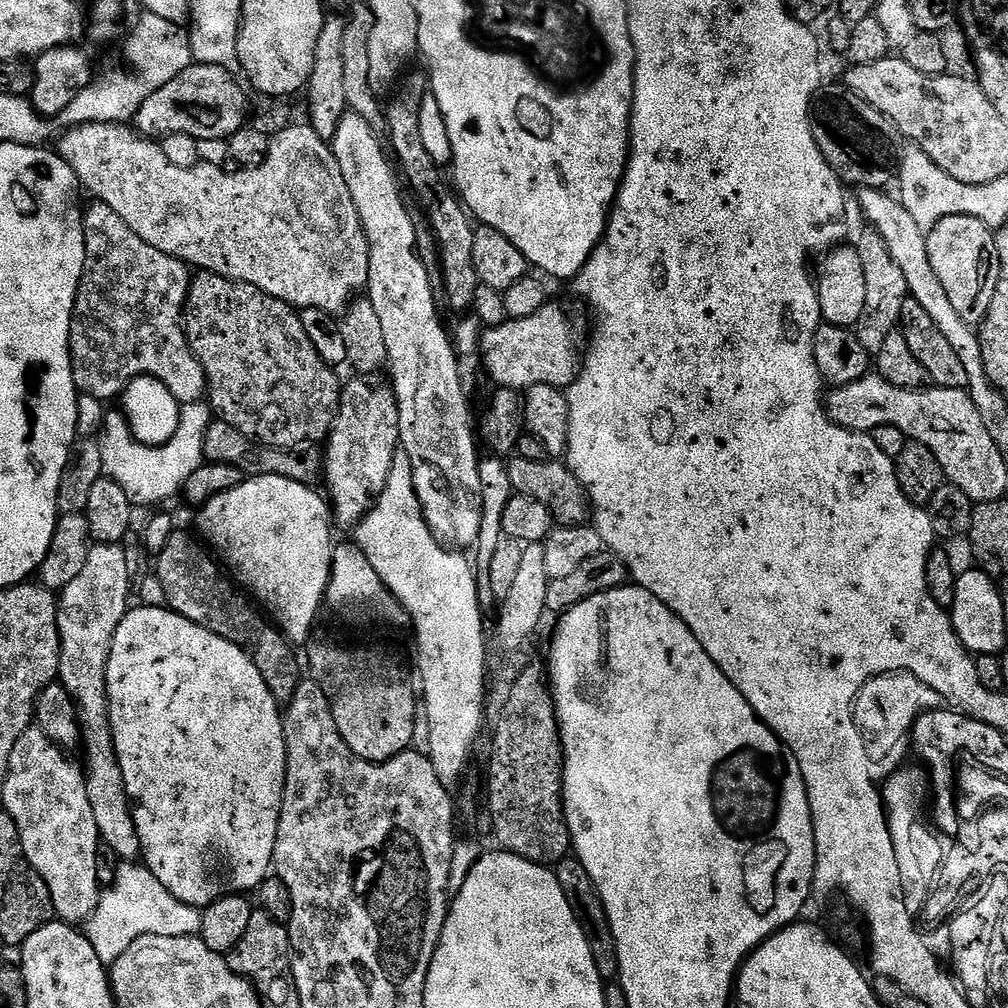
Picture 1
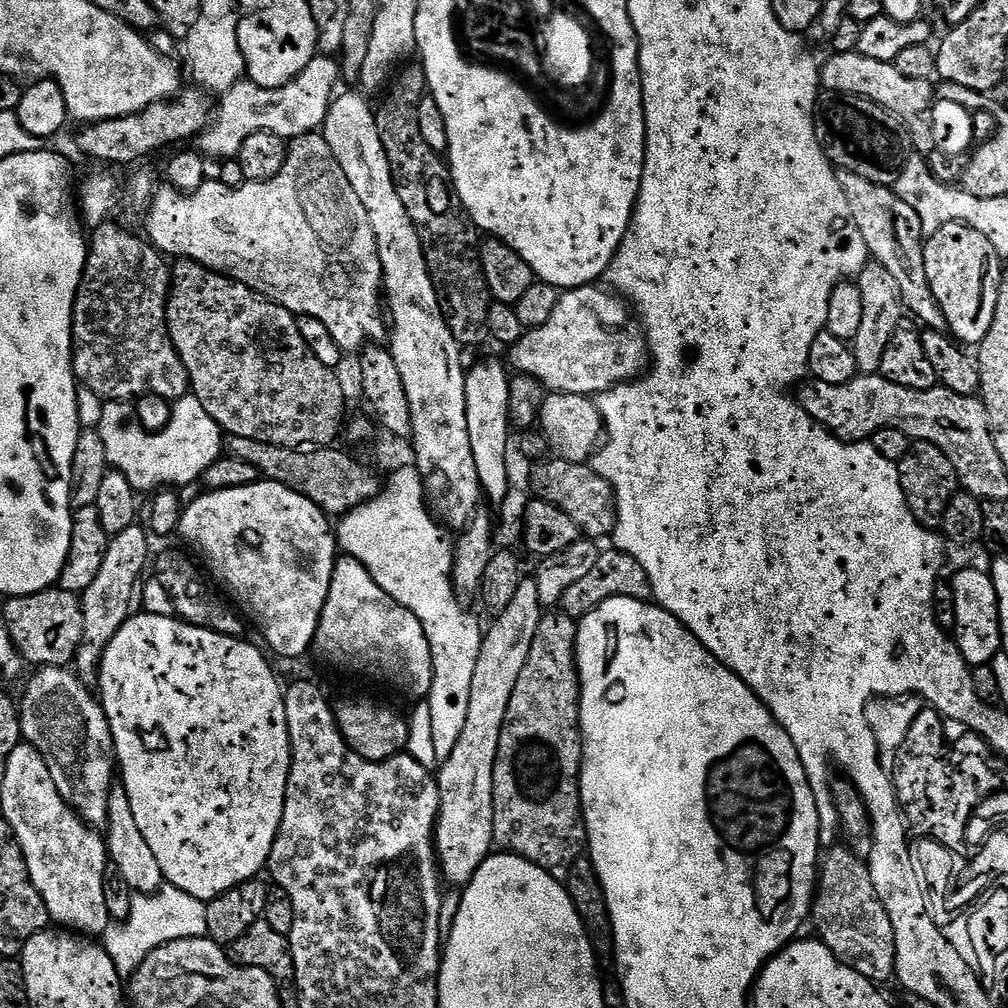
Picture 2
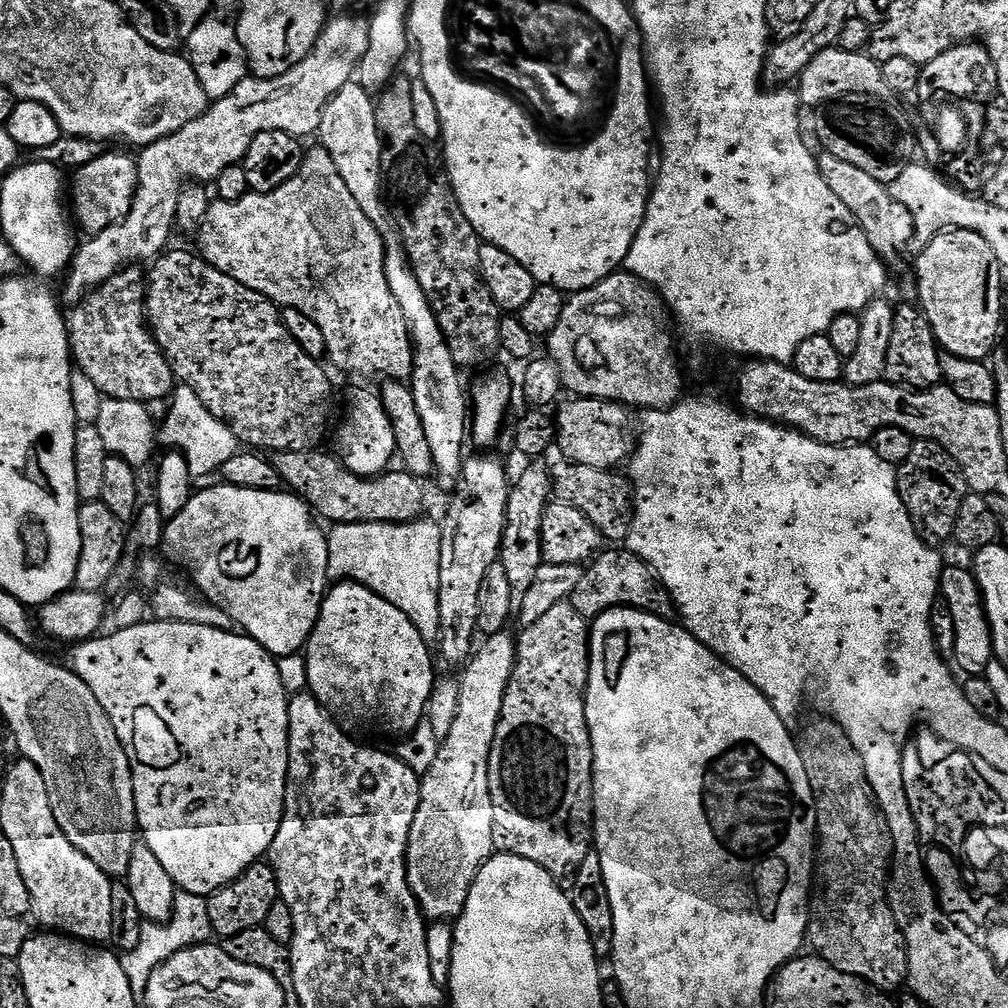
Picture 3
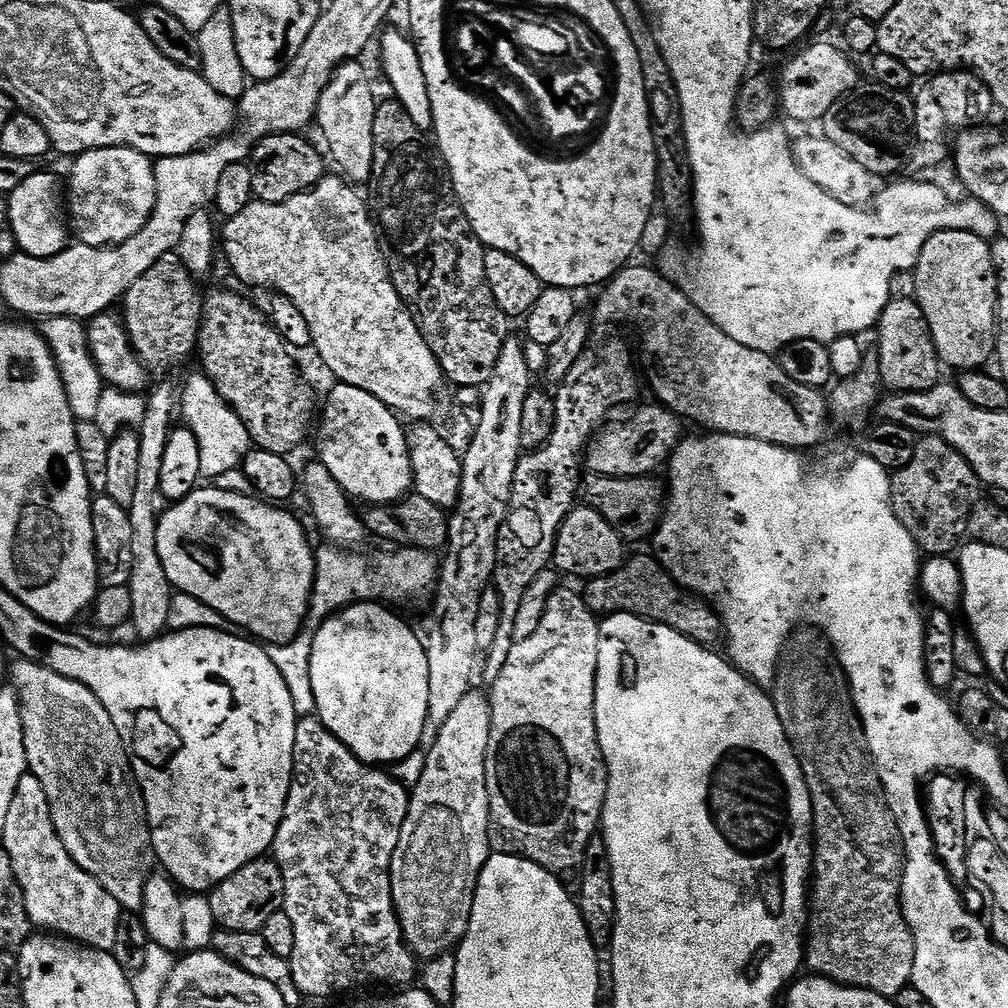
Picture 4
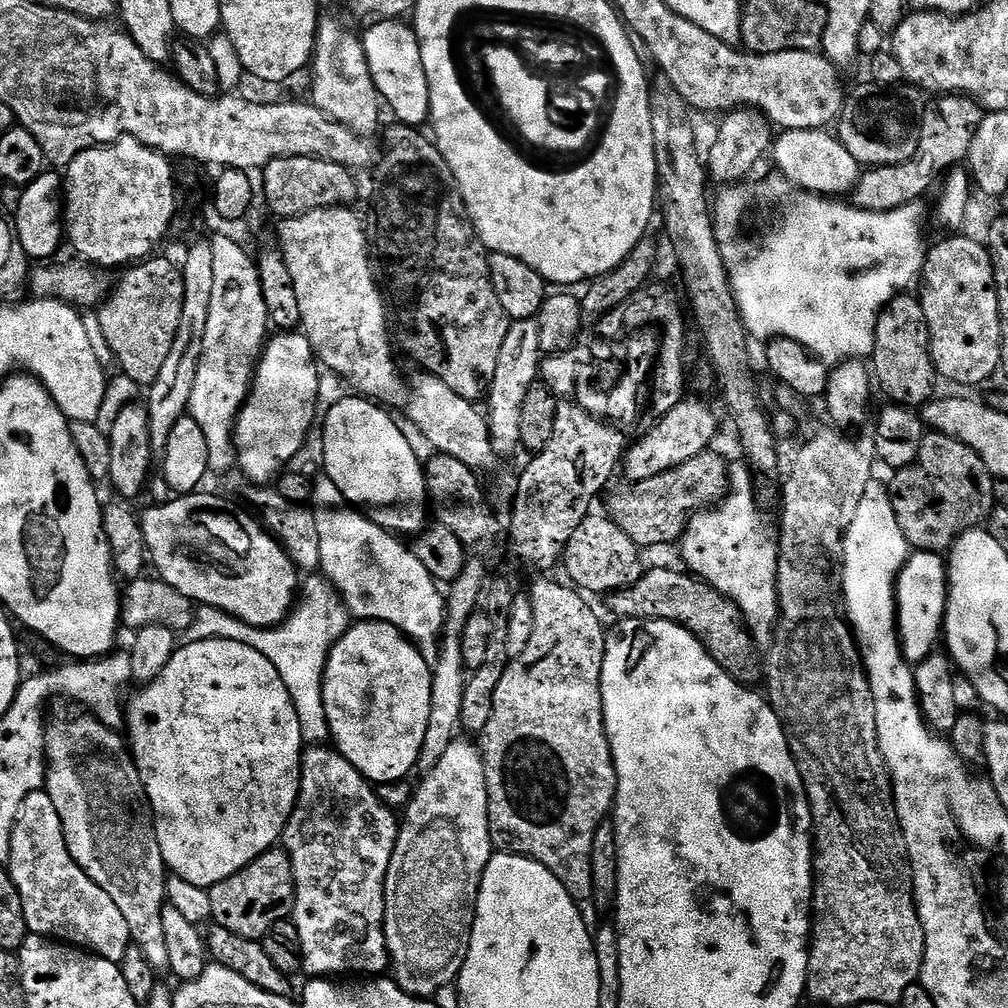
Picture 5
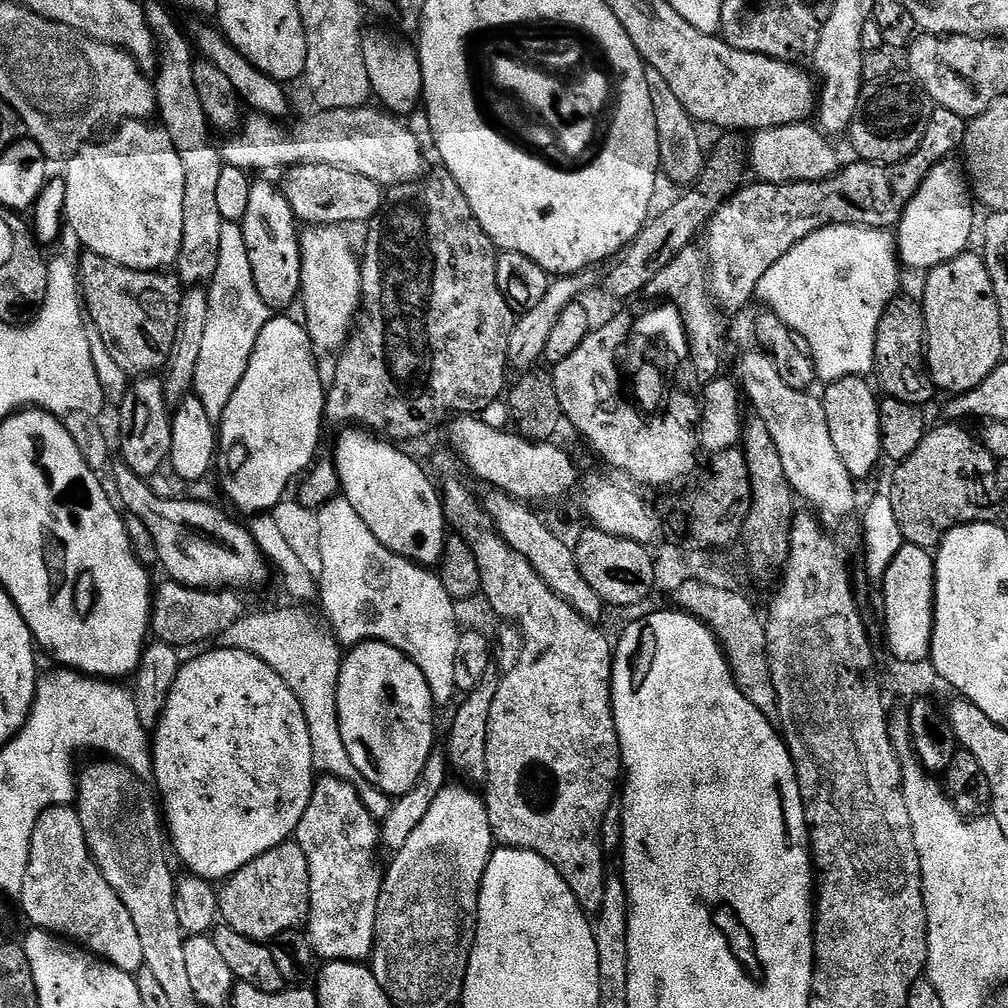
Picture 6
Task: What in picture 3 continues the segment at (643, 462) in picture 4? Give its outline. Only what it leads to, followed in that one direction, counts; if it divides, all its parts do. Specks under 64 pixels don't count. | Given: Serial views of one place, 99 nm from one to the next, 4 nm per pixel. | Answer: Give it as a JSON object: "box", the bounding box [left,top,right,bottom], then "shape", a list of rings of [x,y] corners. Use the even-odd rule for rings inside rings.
{"box":[555,398,634,470],"shape":[[[572,398],[569,399],[569,404],[561,403],[559,405],[560,413],[555,413],[555,426],[556,426],[556,438],[555,438],[555,447],[559,450],[565,461],[569,464],[581,464],[582,466],[594,466],[595,468],[606,468],[609,470],[616,470],[619,469],[619,464],[622,463],[623,465],[625,461],[629,459],[630,453],[633,451],[634,448],[634,416],[631,411],[625,405],[614,401],[614,400],[590,400],[587,398]]]}

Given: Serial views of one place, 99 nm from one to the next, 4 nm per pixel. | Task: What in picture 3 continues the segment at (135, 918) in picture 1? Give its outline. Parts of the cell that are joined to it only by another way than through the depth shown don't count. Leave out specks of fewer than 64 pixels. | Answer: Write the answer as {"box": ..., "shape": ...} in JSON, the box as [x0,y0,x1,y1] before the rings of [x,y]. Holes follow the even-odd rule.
{"box":[122,891,213,994],"shape":[[[177,891],[171,920],[166,924],[145,923],[142,930],[142,942],[138,942],[134,950],[123,953],[122,963],[126,970],[126,978],[130,978],[132,991],[143,994],[150,982],[150,976],[154,974],[154,970],[158,970],[158,966],[162,966],[162,962],[166,962],[182,950],[209,943],[213,936],[207,899],[189,892]]]}

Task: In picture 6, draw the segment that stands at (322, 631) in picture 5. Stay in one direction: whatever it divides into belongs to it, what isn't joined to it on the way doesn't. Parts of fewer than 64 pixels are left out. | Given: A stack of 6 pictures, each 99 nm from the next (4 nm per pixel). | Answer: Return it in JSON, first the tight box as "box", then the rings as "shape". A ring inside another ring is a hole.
{"box":[220,606,357,782],"shape":[[[304,606],[276,608],[273,612],[245,614],[235,620],[225,632],[220,633],[221,648],[237,648],[258,657],[298,698],[302,714],[306,714],[306,726],[310,730],[310,750],[317,773],[337,776],[349,782],[357,779],[354,762],[346,754],[346,742],[342,742],[342,726],[338,722],[338,678],[342,645],[331,631],[320,632],[320,626]]]}

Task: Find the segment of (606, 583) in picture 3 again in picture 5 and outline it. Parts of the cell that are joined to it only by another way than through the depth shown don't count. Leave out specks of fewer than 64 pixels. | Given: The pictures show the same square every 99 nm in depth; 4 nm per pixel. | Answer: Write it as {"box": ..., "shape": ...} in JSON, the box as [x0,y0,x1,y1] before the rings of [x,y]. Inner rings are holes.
{"box":[607,569,766,686],"shape":[[[647,569],[638,582],[612,592],[607,600],[608,608],[616,618],[665,620],[690,630],[690,634],[697,636],[714,662],[718,662],[718,666],[722,666],[730,678],[745,686],[756,686],[759,680],[761,683],[766,672],[762,652],[752,631],[748,629],[742,610],[730,598],[710,587],[705,580],[697,580],[687,571]]]}

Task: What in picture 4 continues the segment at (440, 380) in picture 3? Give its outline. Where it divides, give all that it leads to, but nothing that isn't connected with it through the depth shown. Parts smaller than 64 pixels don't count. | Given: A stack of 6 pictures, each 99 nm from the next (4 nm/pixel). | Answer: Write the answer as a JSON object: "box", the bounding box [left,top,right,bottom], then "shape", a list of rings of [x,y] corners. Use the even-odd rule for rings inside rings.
{"box":[315,62,378,181],"shape":[[[349,62],[336,69],[316,107],[315,123],[336,159],[341,173],[349,181],[372,180],[374,162],[374,114],[378,96],[372,93],[372,80],[360,62]]]}

